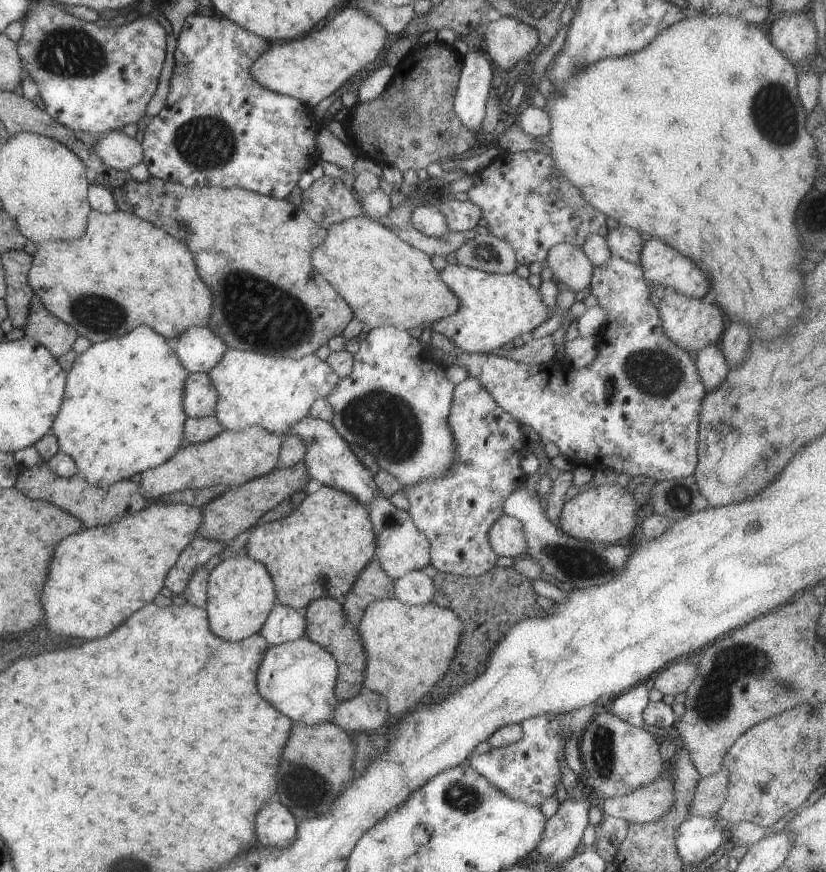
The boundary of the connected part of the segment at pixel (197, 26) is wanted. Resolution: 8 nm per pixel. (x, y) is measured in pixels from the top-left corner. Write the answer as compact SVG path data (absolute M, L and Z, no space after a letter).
M191 13L185 16L180 32L177 34L176 49L174 50L174 62L172 75L168 88L168 95L165 99L165 106L155 116L152 116L148 124L142 125L142 163L147 167L151 177L157 177L164 181L179 183L183 186L198 189L201 187L237 187L260 195L270 196L274 199L285 199L295 188L299 177L310 170L318 160L318 150L314 143L314 136L319 127L319 122L314 118L311 108L305 106L293 97L271 92L262 87L248 71L250 64L259 58L259 55L266 51L270 42L263 37L247 32L244 28L238 27L234 22L223 16L204 13Z

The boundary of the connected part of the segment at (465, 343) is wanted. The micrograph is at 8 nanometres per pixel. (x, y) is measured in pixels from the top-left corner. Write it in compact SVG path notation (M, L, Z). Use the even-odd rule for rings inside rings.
M447 263L438 275L459 300L459 308L452 315L436 320L431 324L431 330L443 334L461 351L491 352L515 337L526 336L547 320L547 307L541 301L539 291L514 272L500 275Z

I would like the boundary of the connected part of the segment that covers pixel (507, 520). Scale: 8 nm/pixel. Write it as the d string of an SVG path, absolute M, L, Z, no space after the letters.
M509 515L495 519L488 530L488 541L497 556L515 558L526 550L521 521Z

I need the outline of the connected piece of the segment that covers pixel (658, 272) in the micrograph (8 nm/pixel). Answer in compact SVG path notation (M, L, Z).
M645 238L639 254L638 264L642 268L642 275L647 284L651 285L653 289L655 285L652 284L655 282L660 290L673 290L694 299L702 299L706 292L709 292L710 284L707 282L705 274L699 270L699 267L660 240Z

